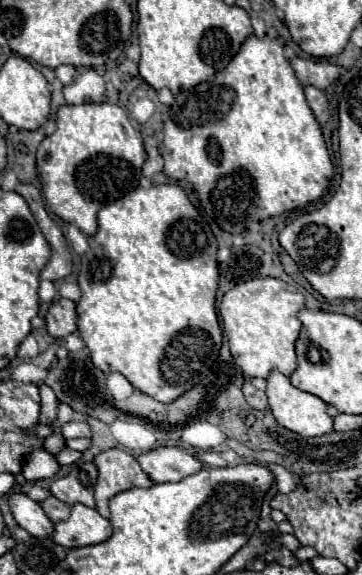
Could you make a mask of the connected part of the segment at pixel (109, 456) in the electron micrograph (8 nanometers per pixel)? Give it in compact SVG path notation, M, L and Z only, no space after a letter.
M111 448L97 454L95 466L99 470L99 478L95 484L95 502L97 502L97 512L101 516L109 516L107 504L115 494L135 486L143 488L153 486L153 482L141 470L137 460L119 448Z

